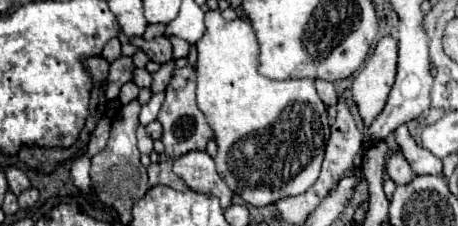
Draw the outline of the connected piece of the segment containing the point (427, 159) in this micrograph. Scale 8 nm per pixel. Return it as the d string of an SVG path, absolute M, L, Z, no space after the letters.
M400 125L396 131L396 141L400 145L400 151L408 159L412 171L416 175L442 175L442 161L434 157L428 149L416 145L416 141L410 137L406 125Z

